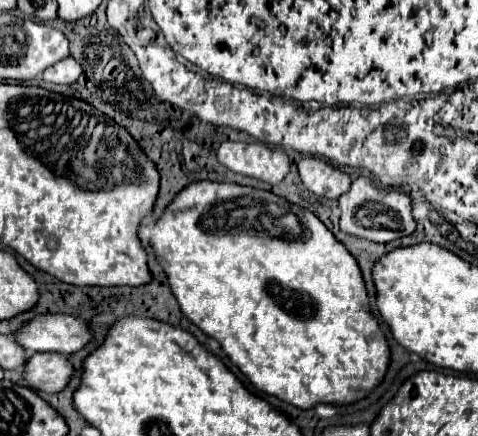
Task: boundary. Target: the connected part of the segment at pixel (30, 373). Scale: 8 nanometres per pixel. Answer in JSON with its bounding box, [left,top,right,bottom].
[23,352,73,392]

